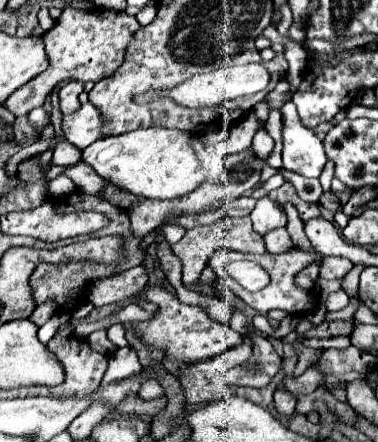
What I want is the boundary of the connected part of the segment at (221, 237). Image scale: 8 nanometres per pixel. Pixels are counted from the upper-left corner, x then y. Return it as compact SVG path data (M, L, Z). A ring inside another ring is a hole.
M222 217L220 221L212 223L210 227L196 227L186 231L186 235L172 247L172 251L180 257L182 261L182 283L184 285L194 285L200 281L200 273L206 267L208 259L220 249L220 247L230 247L232 251L242 251L242 253L266 253L266 245L264 239L258 237L252 229L252 221L250 217L240 217L240 219L232 219L232 217Z

